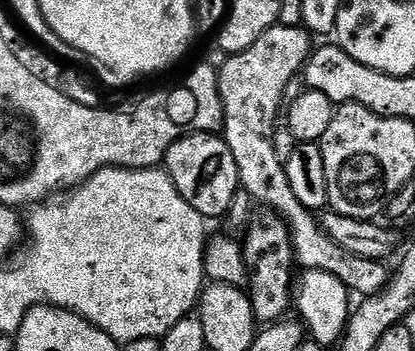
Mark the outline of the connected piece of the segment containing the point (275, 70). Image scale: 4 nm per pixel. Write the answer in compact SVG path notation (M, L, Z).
M275 25L267 29L253 45L248 45L248 49L225 60L227 63L218 71L218 88L224 109L221 134L228 149L232 149L236 157L241 190L245 194L247 191L258 205L274 211L286 222L297 266L307 271L323 271L332 273L332 277L340 277L340 281L344 281L346 288L355 296L374 295L386 288L392 274L391 268L386 268L385 262L356 257L356 253L340 249L340 245L336 245L336 241L332 241L332 237L328 237L328 233L322 229L315 212L300 205L300 201L292 194L286 165L276 157L274 132L280 123L280 112L287 98L286 90L305 68L306 60L312 54L310 42L312 36L303 26Z

